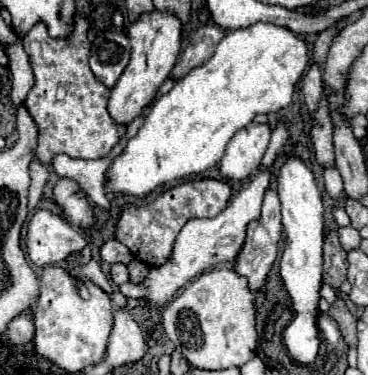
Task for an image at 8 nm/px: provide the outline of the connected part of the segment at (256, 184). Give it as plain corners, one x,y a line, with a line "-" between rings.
262,171
228,203
228,207
220,215
212,219
198,219
198,217
190,219
178,233
170,259
160,267
152,267
142,283
128,281
120,285
120,293
128,299
138,299
138,301
144,299
148,309
164,307
174,297
174,293
186,285
186,281
198,277
200,273
212,269
218,263
236,259
246,237
246,225
254,219
260,219
260,205
268,189
268,183
270,183
270,173

